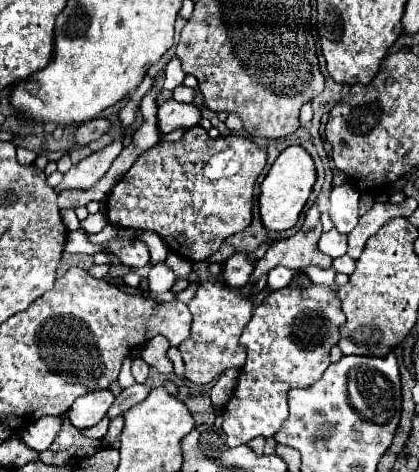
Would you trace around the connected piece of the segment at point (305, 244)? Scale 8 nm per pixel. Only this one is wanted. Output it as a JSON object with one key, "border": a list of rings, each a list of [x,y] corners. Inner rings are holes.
{"border":[[[312,204],[310,210],[306,212],[306,220],[304,220],[300,232],[286,240],[280,240],[278,244],[274,242],[268,248],[266,256],[256,262],[254,272],[250,276],[250,284],[256,284],[262,276],[266,276],[276,266],[286,266],[290,270],[300,270],[300,268],[308,268],[308,266],[318,266],[324,270],[330,268],[332,258],[318,250],[320,234],[322,234],[320,210],[316,204]]]}

